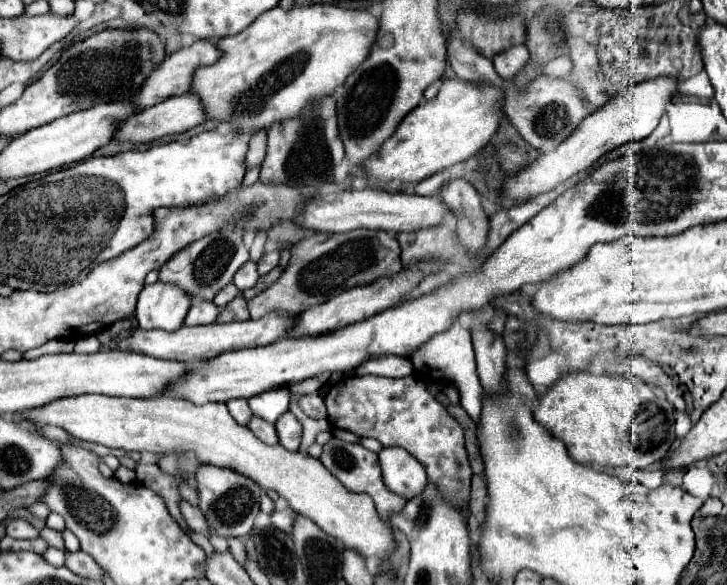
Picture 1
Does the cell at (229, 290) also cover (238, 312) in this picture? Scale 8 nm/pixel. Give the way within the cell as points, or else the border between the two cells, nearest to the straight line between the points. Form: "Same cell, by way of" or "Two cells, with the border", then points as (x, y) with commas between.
Two cells, with the border (220, 308), (225, 307), (228, 303), (230, 303), (230, 301), (232, 301), (232, 299), (235, 299), (239, 294), (241, 294)

